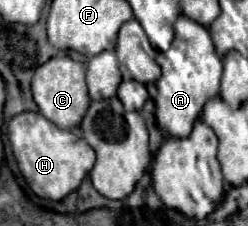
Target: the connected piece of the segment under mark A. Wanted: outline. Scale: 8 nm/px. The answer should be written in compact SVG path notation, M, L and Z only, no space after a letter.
M177 20L175 40L167 52L157 54L157 64L163 72L161 78L157 80L159 88L159 94L155 98L157 124L165 134L185 138L191 134L193 122L199 118L203 104L219 94L219 78L223 70L221 58L215 52L207 28L199 26L195 20Z

